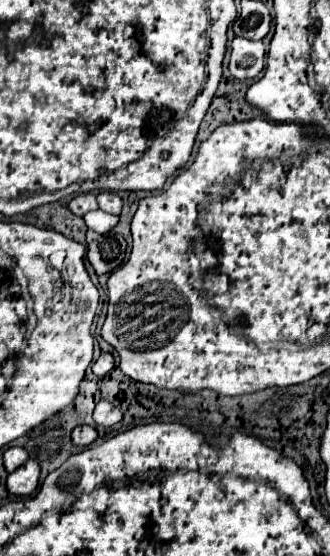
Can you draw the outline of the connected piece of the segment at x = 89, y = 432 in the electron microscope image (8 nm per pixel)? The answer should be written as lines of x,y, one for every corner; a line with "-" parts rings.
81,426
81,428
75,428
73,430
73,444
77,446
89,446
97,440
97,430
93,426

